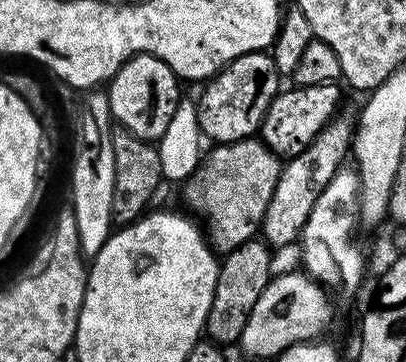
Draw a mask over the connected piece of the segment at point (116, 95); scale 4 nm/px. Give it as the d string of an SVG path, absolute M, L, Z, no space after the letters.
M137 54L115 73L109 83L111 117L133 136L154 143L167 129L170 117L179 104L179 86L180 79L164 62L152 54Z

